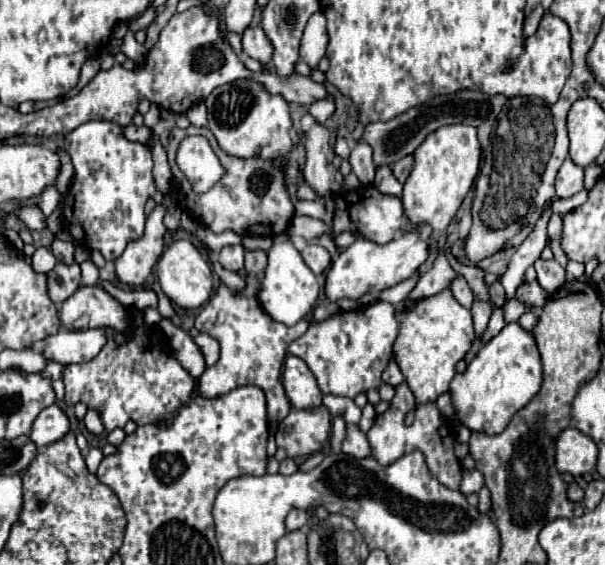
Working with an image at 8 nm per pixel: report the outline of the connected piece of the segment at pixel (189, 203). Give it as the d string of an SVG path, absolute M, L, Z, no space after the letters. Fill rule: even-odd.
M173 127L165 133L159 135L159 141L163 143L167 157L169 157L169 167L173 171L173 181L179 185L179 205L187 211L193 213L193 217L197 219L197 223L201 223L203 227L209 227L213 233L223 233L223 231L233 231L237 235L261 235L261 237L275 237L279 233L283 233L289 227L289 221L293 219L293 203L285 191L285 175L281 173L279 167L275 167L271 161L255 157L255 159L241 159L241 157L233 157L227 155L225 151L221 151L221 147L217 145L213 133L207 127L187 127L187 129L179 129ZM187 135L203 135L209 139L215 155L219 157L221 165L225 167L225 177L207 193L195 195L191 191L189 181L183 177L183 173L179 171L177 163L175 163L175 153L179 147L179 141Z

